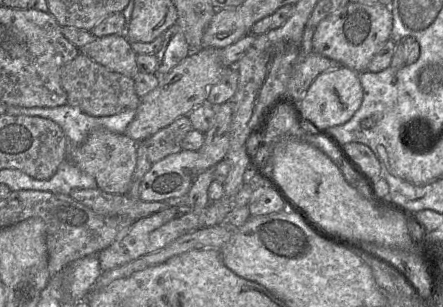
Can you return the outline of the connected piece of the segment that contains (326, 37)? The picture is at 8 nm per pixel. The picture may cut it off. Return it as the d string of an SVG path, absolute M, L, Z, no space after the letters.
M349 2L343 9L323 19L315 28L313 51L361 73L367 70L375 54L391 39L392 28L393 14L389 6Z

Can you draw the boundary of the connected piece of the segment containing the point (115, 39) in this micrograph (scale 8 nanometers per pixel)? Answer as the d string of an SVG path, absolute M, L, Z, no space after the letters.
M125 35L96 38L80 50L82 54L87 55L110 71L129 78L134 78L139 72L136 62L137 54Z

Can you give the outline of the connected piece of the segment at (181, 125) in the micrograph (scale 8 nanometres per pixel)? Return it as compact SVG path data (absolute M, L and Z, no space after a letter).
M182 116L144 141L148 160L154 164L182 150L182 141L193 130L189 116Z

